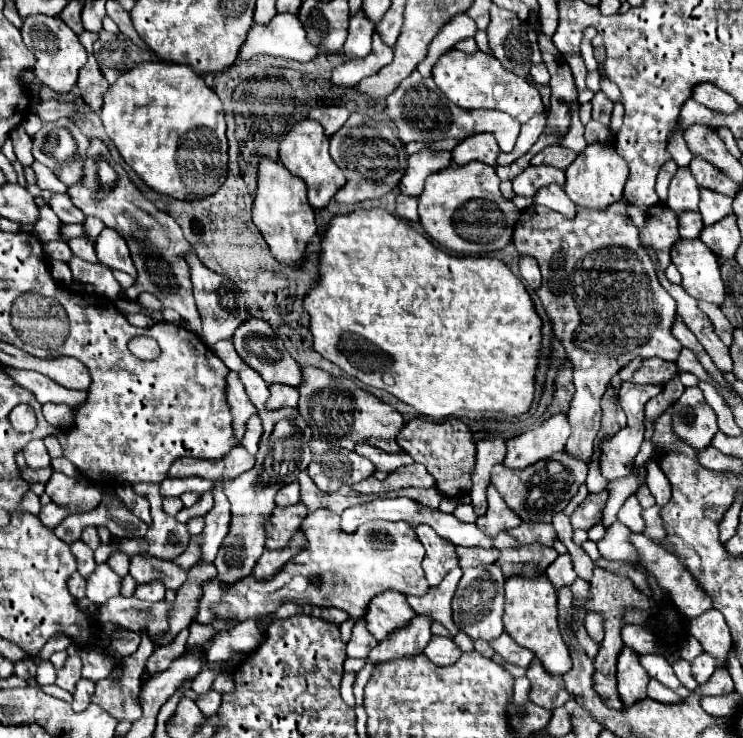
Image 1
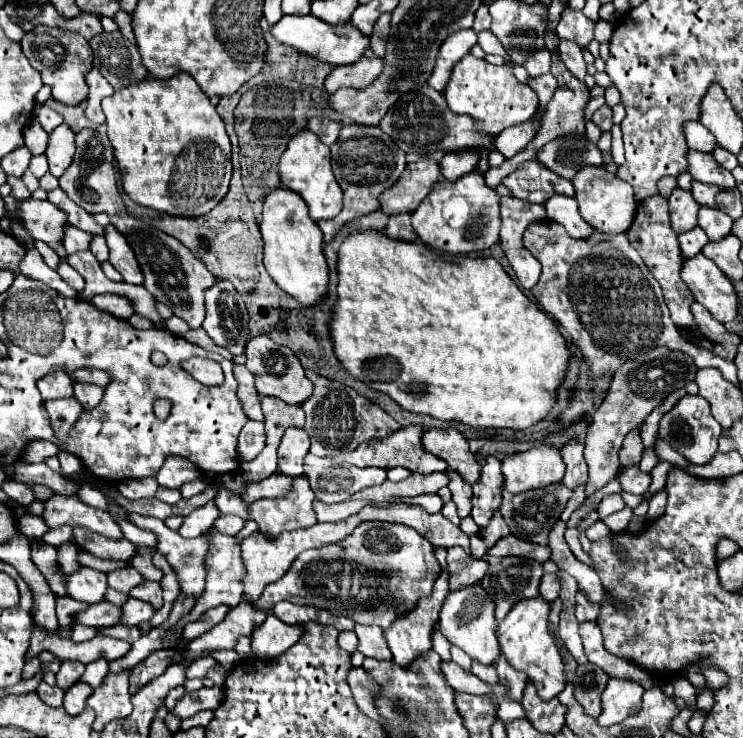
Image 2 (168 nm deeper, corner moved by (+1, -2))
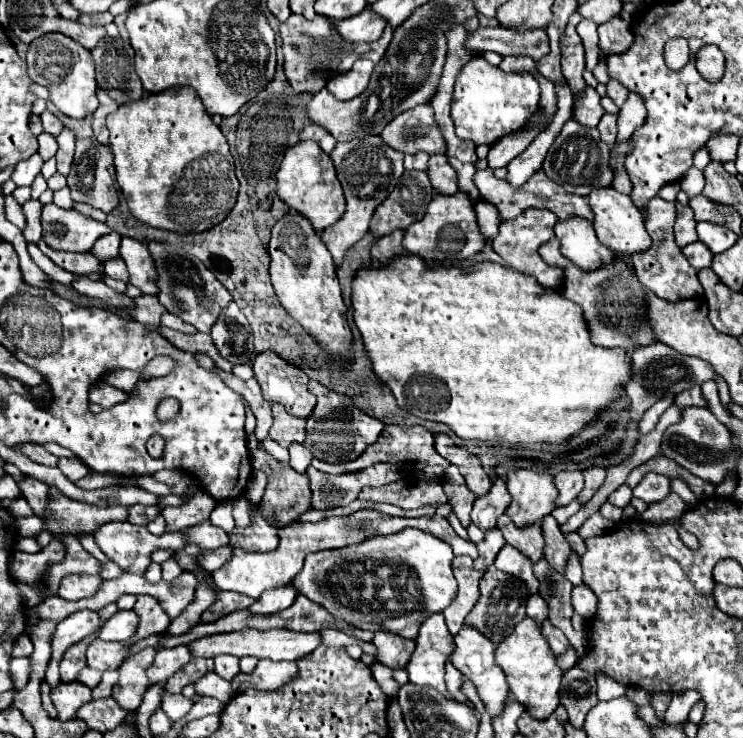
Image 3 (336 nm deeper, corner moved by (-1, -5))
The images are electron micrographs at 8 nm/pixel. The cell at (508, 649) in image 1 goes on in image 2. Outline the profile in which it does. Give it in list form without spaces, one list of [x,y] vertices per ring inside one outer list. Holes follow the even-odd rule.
[[[501,655],[497,661],[497,675],[499,675],[499,683],[503,683],[507,687],[507,697],[513,701],[521,701],[523,697],[523,689],[525,689],[525,673],[519,673],[515,669],[511,669],[509,663],[505,663],[505,657]]]

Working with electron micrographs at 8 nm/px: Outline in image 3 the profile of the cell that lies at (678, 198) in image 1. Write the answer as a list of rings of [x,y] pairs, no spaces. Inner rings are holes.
[[[677,202],[677,222],[675,222],[675,240],[677,244],[683,248],[691,242],[697,240],[697,234],[695,234],[695,218],[693,218],[693,212],[691,212],[691,206],[687,204],[679,204]]]

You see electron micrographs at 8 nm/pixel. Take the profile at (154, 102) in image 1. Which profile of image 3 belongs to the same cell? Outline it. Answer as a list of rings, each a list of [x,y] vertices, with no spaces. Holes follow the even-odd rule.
[[[187,86],[147,94],[141,100],[121,104],[107,116],[107,128],[111,132],[109,146],[115,156],[115,178],[129,210],[137,220],[155,228],[175,228],[167,200],[171,200],[171,188],[175,188],[175,180],[183,176],[183,168],[187,168],[191,160],[203,160],[203,156],[231,156],[221,128],[205,110],[199,94]]]

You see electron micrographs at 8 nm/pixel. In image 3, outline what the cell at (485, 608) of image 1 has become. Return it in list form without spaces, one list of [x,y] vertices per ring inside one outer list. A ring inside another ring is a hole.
[[[463,624],[463,628],[453,636],[453,642],[455,642],[455,650],[453,650],[451,662],[467,678],[475,680],[475,686],[479,688],[479,696],[483,696],[487,712],[491,716],[499,716],[499,712],[503,710],[505,698],[509,694],[509,686],[505,680],[505,672],[495,664],[495,644],[485,634],[481,634],[475,626],[469,626],[469,624]]]

